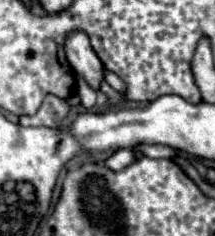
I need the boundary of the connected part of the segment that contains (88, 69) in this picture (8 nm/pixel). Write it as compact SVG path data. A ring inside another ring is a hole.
M73 31L67 35L65 53L71 67L75 65L73 71L79 73L93 89L99 89L99 83L103 79L103 65L95 55L85 31Z

